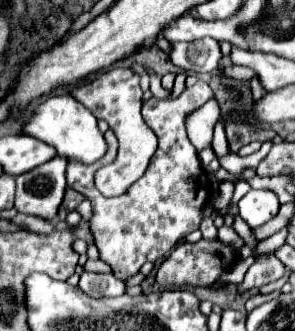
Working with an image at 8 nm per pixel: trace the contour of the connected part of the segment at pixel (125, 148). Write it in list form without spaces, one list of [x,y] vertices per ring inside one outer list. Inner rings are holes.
[[[109,69],[101,75],[97,75],[93,81],[83,83],[75,89],[71,89],[71,97],[75,97],[79,103],[83,103],[97,119],[103,119],[109,123],[109,129],[117,135],[119,149],[117,157],[111,165],[101,167],[95,173],[95,187],[105,195],[105,197],[115,197],[121,195],[129,185],[133,185],[147,169],[149,159],[153,157],[157,149],[157,137],[149,127],[145,125],[141,117],[141,99],[143,91],[139,87],[139,73],[131,69]]]

